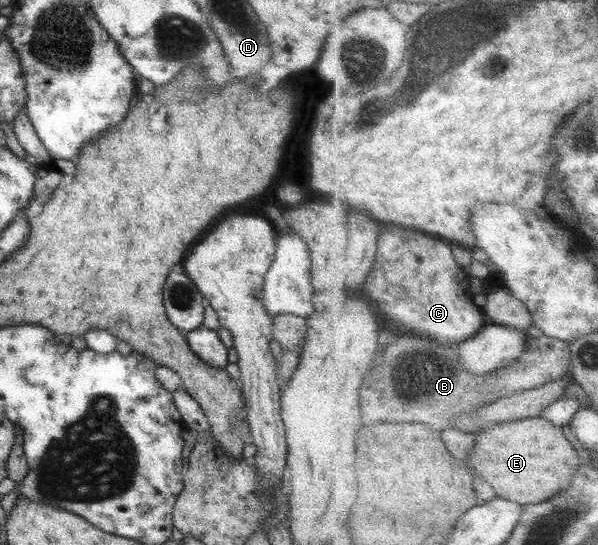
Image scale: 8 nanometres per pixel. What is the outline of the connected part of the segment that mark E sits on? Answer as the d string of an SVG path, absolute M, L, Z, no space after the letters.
M543 415L493 425L490 431L478 435L476 449L470 457L470 467L478 473L476 476L492 483L500 497L524 506L560 495L572 485L582 463L578 449L566 437L564 429Z

